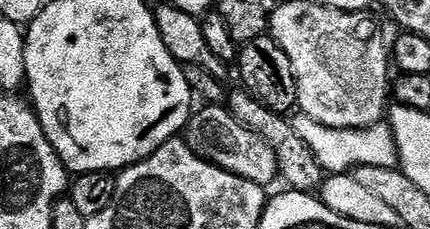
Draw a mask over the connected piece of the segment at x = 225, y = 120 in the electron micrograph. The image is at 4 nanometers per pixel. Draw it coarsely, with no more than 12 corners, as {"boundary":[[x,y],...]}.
{"boundary":[[204,105],[186,142],[198,157],[263,188],[274,149],[227,106]]}

